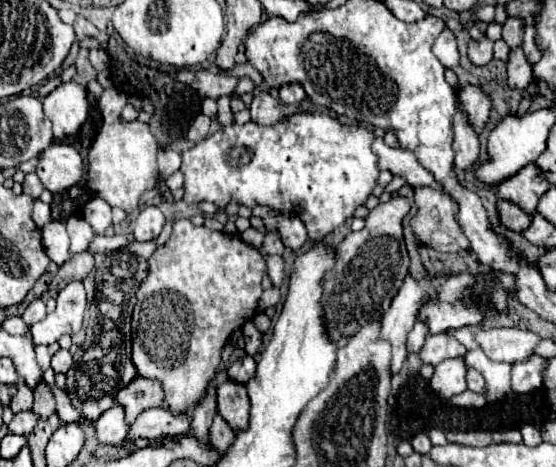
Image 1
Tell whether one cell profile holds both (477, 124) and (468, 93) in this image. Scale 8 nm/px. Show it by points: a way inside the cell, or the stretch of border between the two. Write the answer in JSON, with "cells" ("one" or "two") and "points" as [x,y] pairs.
{"cells":"one","points":[[473,109]]}

